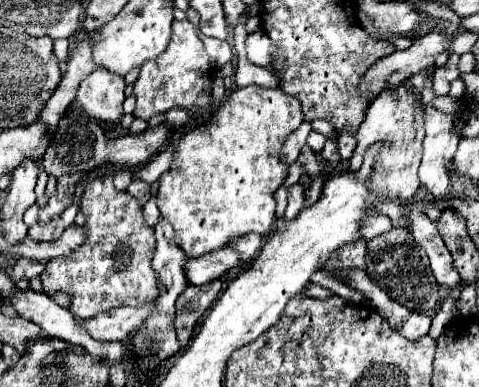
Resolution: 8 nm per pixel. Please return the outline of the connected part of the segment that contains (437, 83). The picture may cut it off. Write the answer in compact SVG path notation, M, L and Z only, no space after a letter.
M454 54L454 56L448 58L446 66L434 70L434 76L432 76L434 96L446 96L448 90L450 90L450 82L454 78L458 78L458 76L460 76L460 72L458 72L458 56Z

